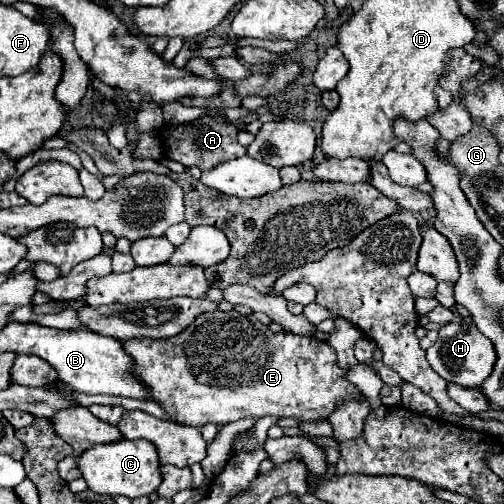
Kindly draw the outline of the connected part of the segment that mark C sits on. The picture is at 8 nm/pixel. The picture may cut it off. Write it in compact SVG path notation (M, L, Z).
M119 440L111 444L101 444L85 450L79 458L79 472L87 482L87 488L93 490L95 494L105 494L105 496L127 496L127 498L137 498L137 496L149 496L153 494L159 484L161 484L161 472L159 472L159 456L153 444L149 440Z

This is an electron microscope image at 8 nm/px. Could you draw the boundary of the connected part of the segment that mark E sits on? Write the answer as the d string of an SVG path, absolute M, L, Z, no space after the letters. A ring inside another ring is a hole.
M205 312L185 332L169 340L127 340L125 352L133 360L135 378L149 390L165 414L177 422L201 428L209 422L221 426L249 416L293 416L301 422L329 418L337 402L359 398L357 386L345 380L345 370L335 364L335 350L327 342L309 340L291 332L271 332L253 314L243 316L231 312Z

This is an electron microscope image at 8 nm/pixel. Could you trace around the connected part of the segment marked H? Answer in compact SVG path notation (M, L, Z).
M449 322L441 326L437 342L427 350L427 360L431 368L447 382L461 384L465 388L477 388L483 384L483 380L493 372L493 364L497 360L493 342L489 342L475 324L461 324L461 322Z

